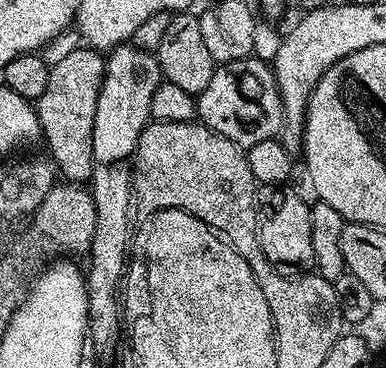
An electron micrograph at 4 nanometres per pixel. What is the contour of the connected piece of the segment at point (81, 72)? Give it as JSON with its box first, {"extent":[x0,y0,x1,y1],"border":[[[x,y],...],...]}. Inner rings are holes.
{"extent":[35,48,106,158],"border":[[[78,48],[75,52],[63,56],[63,60],[50,65],[47,89],[43,91],[43,96],[37,99],[35,109],[41,125],[44,145],[53,142],[53,147],[48,150],[48,153],[57,150],[55,158],[93,158],[93,154],[81,154],[81,142],[93,142],[93,121],[101,85],[105,80],[105,63],[106,59],[98,51],[92,48]],[[57,118],[77,118],[77,122],[57,122]]]}

